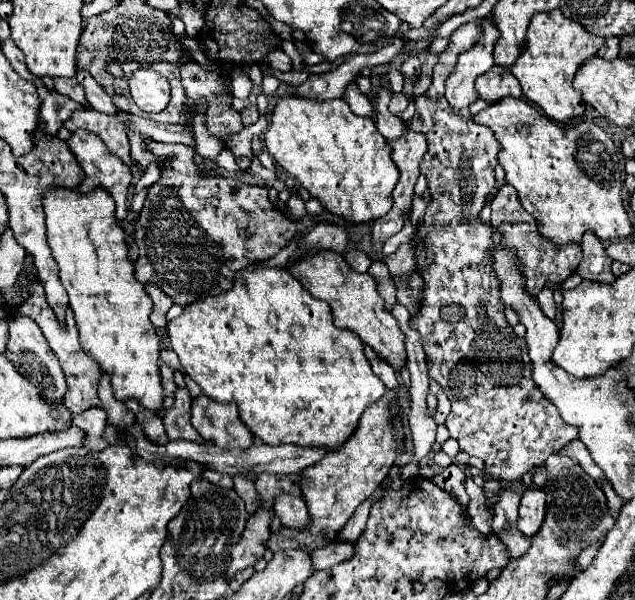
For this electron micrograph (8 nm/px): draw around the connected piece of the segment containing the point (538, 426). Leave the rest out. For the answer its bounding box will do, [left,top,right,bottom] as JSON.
[410,16,578,482]

